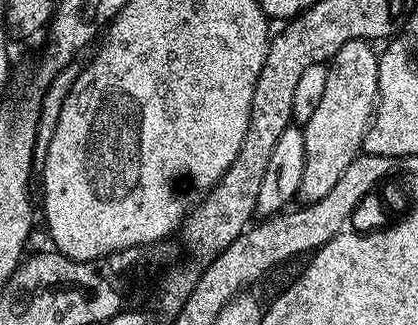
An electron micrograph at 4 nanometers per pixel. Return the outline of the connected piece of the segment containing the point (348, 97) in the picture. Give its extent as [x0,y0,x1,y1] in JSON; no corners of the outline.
[298,40,380,202]

